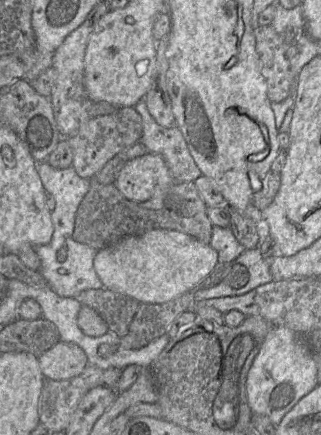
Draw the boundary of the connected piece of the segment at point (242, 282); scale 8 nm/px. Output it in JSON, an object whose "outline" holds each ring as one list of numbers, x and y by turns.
{"outline":[[256,247,245,249,233,261,223,263,226,268,220,283,208,289,197,290,194,295,195,304,201,300,241,296,273,281,266,256]]}

